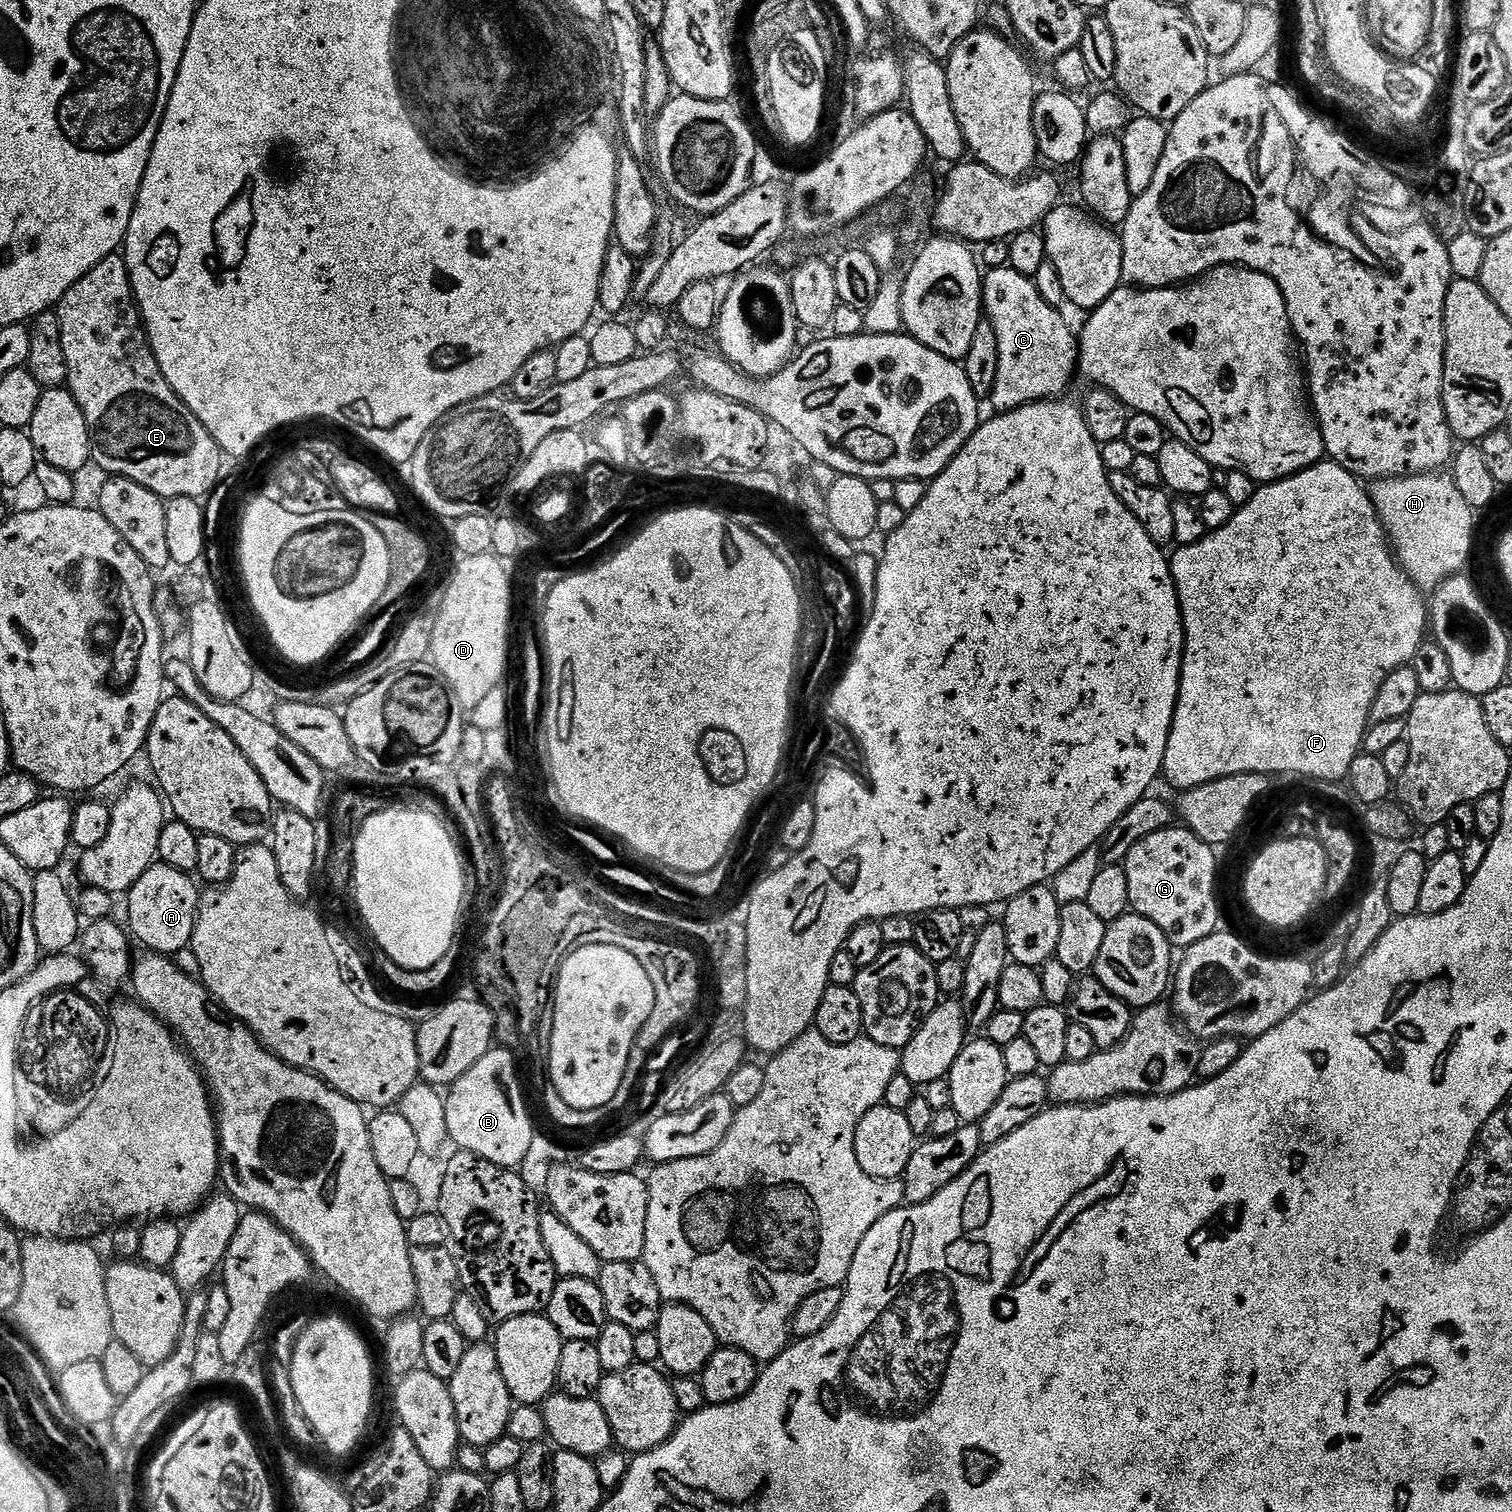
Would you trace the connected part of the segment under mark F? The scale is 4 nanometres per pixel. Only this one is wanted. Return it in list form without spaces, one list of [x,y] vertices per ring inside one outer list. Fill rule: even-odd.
[[[1325,458],[1325,459],[1323,459],[1323,460],[1321,460],[1321,461],[1320,461],[1320,463],[1318,463],[1318,464],[1315,464],[1315,465],[1314,465],[1314,466],[1310,466],[1310,467],[1309,467],[1309,468],[1304,468],[1304,469],[1302,469],[1302,470],[1301,470],[1301,471],[1300,471],[1300,472],[1295,472],[1295,474],[1293,474],[1293,476],[1287,476],[1287,477],[1286,477],[1286,478],[1285,478],[1285,480],[1276,480],[1276,481],[1274,481],[1274,482],[1273,482],[1273,484],[1265,484],[1265,485],[1263,485],[1263,486],[1260,486],[1260,487],[1257,487],[1257,490],[1256,490],[1256,493],[1255,493],[1255,494],[1254,494],[1254,496],[1253,496],[1253,497],[1252,497],[1252,498],[1250,498],[1250,500],[1249,500],[1249,501],[1248,501],[1248,502],[1246,502],[1246,503],[1245,503],[1245,504],[1244,504],[1244,505],[1242,505],[1242,506],[1240,506],[1240,507],[1237,507],[1237,509],[1236,509],[1236,513],[1235,513],[1235,514],[1234,514],[1234,518],[1230,518],[1230,522],[1226,522],[1226,526],[1222,526],[1222,527],[1221,527],[1221,528],[1214,528],[1214,529],[1211,529],[1211,531],[1209,531],[1209,532],[1208,532],[1208,533],[1207,533],[1207,534],[1205,534],[1205,535],[1204,535],[1204,536],[1203,536],[1203,538],[1201,538],[1201,539],[1200,539],[1200,540],[1199,540],[1199,541],[1198,541],[1198,542],[1194,542],[1194,543],[1193,543],[1193,544],[1181,544],[1181,545],[1179,545],[1179,547],[1177,547],[1177,548],[1176,548],[1176,549],[1175,549],[1175,550],[1176,550],[1176,551],[1177,551],[1177,552],[1176,552],[1176,553],[1174,553],[1174,554],[1173,554],[1173,553],[1171,553],[1171,556],[1170,556],[1170,563],[1171,563],[1171,566],[1172,566],[1172,577],[1173,577],[1173,578],[1174,578],[1174,586],[1175,586],[1175,587],[1176,587],[1176,593],[1177,593],[1177,594],[1178,594],[1178,602],[1179,602],[1179,603],[1180,603],[1180,613],[1181,613],[1181,614],[1182,614],[1182,622],[1183,622],[1183,623],[1184,623],[1184,661],[1183,661],[1183,662],[1182,662],[1182,674],[1181,674],[1181,675],[1180,675],[1180,697],[1179,697],[1179,698],[1178,698],[1178,702],[1177,702],[1177,703],[1176,703],[1176,713],[1175,713],[1175,714],[1174,714],[1174,722],[1173,722],[1173,723],[1172,723],[1172,733],[1171,733],[1171,734],[1170,734],[1170,738],[1169,738],[1169,739],[1168,739],[1168,749],[1167,749],[1167,750],[1166,750],[1166,754],[1165,754],[1165,755],[1164,755],[1164,767],[1163,767],[1163,769],[1162,769],[1162,776],[1163,776],[1163,779],[1165,779],[1165,778],[1166,778],[1166,779],[1168,779],[1168,780],[1169,780],[1169,782],[1170,782],[1170,783],[1172,783],[1172,784],[1173,784],[1173,786],[1174,786],[1174,787],[1176,787],[1176,788],[1180,788],[1180,789],[1179,789],[1179,790],[1191,790],[1191,789],[1194,789],[1194,788],[1197,788],[1197,787],[1198,787],[1198,786],[1202,786],[1202,785],[1203,785],[1203,784],[1205,784],[1205,783],[1206,783],[1206,782],[1214,782],[1214,781],[1215,781],[1215,780],[1217,780],[1217,779],[1218,779],[1218,778],[1226,778],[1226,777],[1227,777],[1227,776],[1233,776],[1233,775],[1234,775],[1234,774],[1242,774],[1242,773],[1243,773],[1243,772],[1262,772],[1262,773],[1265,773],[1265,774],[1279,774],[1279,773],[1278,773],[1278,772],[1297,772],[1297,774],[1298,774],[1298,775],[1300,775],[1300,778],[1306,778],[1306,777],[1302,777],[1302,776],[1313,776],[1313,778],[1314,778],[1314,779],[1313,779],[1313,781],[1316,781],[1316,782],[1319,782],[1319,781],[1343,781],[1343,780],[1344,780],[1344,779],[1345,779],[1345,777],[1347,777],[1347,775],[1348,775],[1348,771],[1349,771],[1349,770],[1350,770],[1350,766],[1351,766],[1351,765],[1352,765],[1352,763],[1353,763],[1353,762],[1354,762],[1354,758],[1355,758],[1355,757],[1356,757],[1356,756],[1358,756],[1358,755],[1361,755],[1361,752],[1362,752],[1362,745],[1363,745],[1363,742],[1364,742],[1364,736],[1365,736],[1365,734],[1366,734],[1366,733],[1368,733],[1368,725],[1369,725],[1369,723],[1370,723],[1370,721],[1371,721],[1371,719],[1372,719],[1372,707],[1373,707],[1373,706],[1374,706],[1374,702],[1375,702],[1375,701],[1376,701],[1376,699],[1377,699],[1377,698],[1378,698],[1378,692],[1379,692],[1379,690],[1380,690],[1380,688],[1381,688],[1381,686],[1383,686],[1383,684],[1384,684],[1384,683],[1385,683],[1385,682],[1386,682],[1386,678],[1387,678],[1387,677],[1388,677],[1388,676],[1389,676],[1389,674],[1391,674],[1391,672],[1393,672],[1393,671],[1394,671],[1394,670],[1398,670],[1398,669],[1399,669],[1399,668],[1402,668],[1402,667],[1405,667],[1405,666],[1408,666],[1408,665],[1411,665],[1411,662],[1412,662],[1412,659],[1413,659],[1413,658],[1414,658],[1414,654],[1415,654],[1415,653],[1416,653],[1416,652],[1417,652],[1417,651],[1418,651],[1418,650],[1419,650],[1419,649],[1420,649],[1420,647],[1422,647],[1422,645],[1424,645],[1424,644],[1425,644],[1425,643],[1426,643],[1426,636],[1424,636],[1424,631],[1425,631],[1425,632],[1426,632],[1426,633],[1427,633],[1427,632],[1428,632],[1428,631],[1429,631],[1429,628],[1430,628],[1430,608],[1429,608],[1429,605],[1428,605],[1428,604],[1427,604],[1427,603],[1426,603],[1426,596],[1425,596],[1425,593],[1424,593],[1424,592],[1423,592],[1423,591],[1422,591],[1422,589],[1421,589],[1421,588],[1419,588],[1419,586],[1417,586],[1417,584],[1416,584],[1416,583],[1414,583],[1414,582],[1413,582],[1413,581],[1412,581],[1412,580],[1411,580],[1411,579],[1410,579],[1410,578],[1409,578],[1409,577],[1408,577],[1408,573],[1407,573],[1407,572],[1405,572],[1405,571],[1404,571],[1404,569],[1403,569],[1403,568],[1401,568],[1401,567],[1400,567],[1400,562],[1399,562],[1399,560],[1397,560],[1397,559],[1396,559],[1396,554],[1395,554],[1395,552],[1393,552],[1393,551],[1392,551],[1392,545],[1391,545],[1391,543],[1390,543],[1390,541],[1389,541],[1389,539],[1388,539],[1388,533],[1387,533],[1387,532],[1385,532],[1385,531],[1384,531],[1384,523],[1383,523],[1383,521],[1381,521],[1381,520],[1380,520],[1380,515],[1378,515],[1378,513],[1377,513],[1377,512],[1376,512],[1376,507],[1375,507],[1375,506],[1374,506],[1374,502],[1373,502],[1373,501],[1372,501],[1372,497],[1371,497],[1371,495],[1370,495],[1370,492],[1369,492],[1369,489],[1368,489],[1368,488],[1367,488],[1367,487],[1365,487],[1365,485],[1364,485],[1364,484],[1363,484],[1363,483],[1362,483],[1362,481],[1361,481],[1361,479],[1360,479],[1360,477],[1358,477],[1358,476],[1355,476],[1355,474],[1353,474],[1353,472],[1351,472],[1351,471],[1350,471],[1350,470],[1346,470],[1346,469],[1345,469],[1345,468],[1344,468],[1344,467],[1342,467],[1342,466],[1341,466],[1341,464],[1338,464],[1338,463],[1336,463],[1336,461],[1335,461],[1335,460],[1333,460],[1333,459],[1331,459],[1331,458]]]

